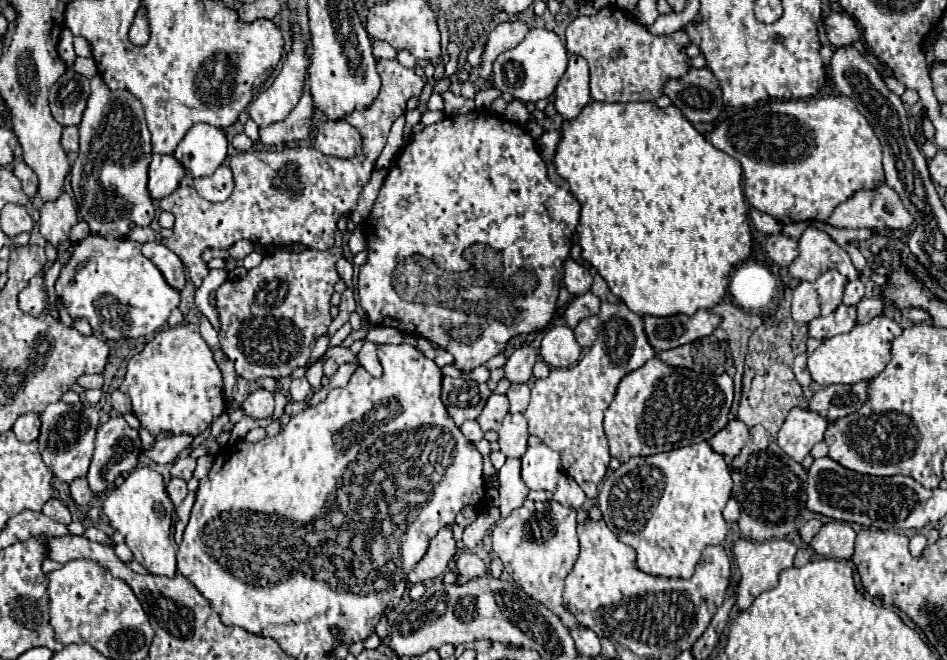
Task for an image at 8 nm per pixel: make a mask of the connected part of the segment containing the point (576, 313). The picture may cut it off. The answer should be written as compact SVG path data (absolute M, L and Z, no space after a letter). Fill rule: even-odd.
M587 292L583 296L577 296L565 310L567 326L575 328L579 320L583 320L587 316L593 316L593 314L599 314L599 306L601 306L601 300L595 298L595 294L591 294L591 292Z

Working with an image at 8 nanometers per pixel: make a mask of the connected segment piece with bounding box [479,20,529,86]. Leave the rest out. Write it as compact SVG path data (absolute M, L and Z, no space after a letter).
M515 20L515 22L503 22L503 24L497 24L495 30L489 34L487 38L487 46L485 46L485 52L483 52L483 64L479 68L479 74L489 82L491 86L491 80L489 80L489 68L493 64L493 60L509 50L509 48L515 48L525 36L527 36L529 28L525 22L521 20Z

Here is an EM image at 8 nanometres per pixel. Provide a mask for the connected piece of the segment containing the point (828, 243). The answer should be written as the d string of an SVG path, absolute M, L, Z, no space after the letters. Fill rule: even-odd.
M807 228L799 240L799 256L789 266L789 276L813 282L821 272L831 268L839 270L849 280L861 276L841 246L837 246L825 232Z

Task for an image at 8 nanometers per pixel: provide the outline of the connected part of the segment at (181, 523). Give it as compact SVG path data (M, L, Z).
M189 492L187 498L183 500L183 504L175 510L177 514L177 520L175 520L175 542L179 544L181 542L181 536L183 536L183 530L187 526L187 520L189 520L189 514L191 514L191 508L193 508L193 502L195 502L195 492Z

